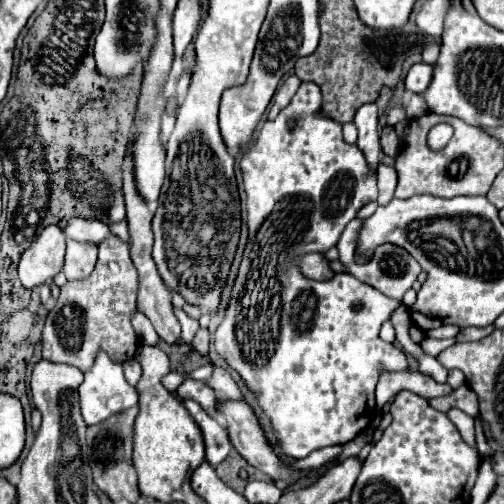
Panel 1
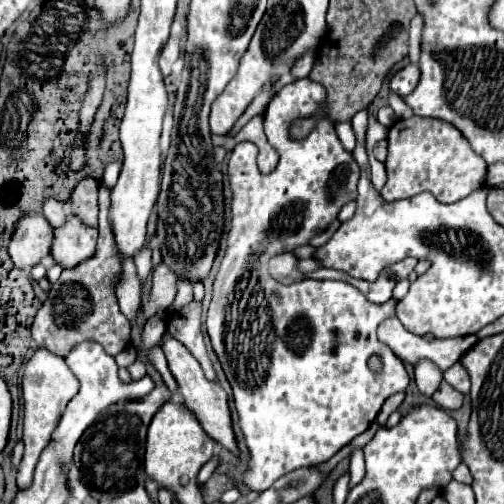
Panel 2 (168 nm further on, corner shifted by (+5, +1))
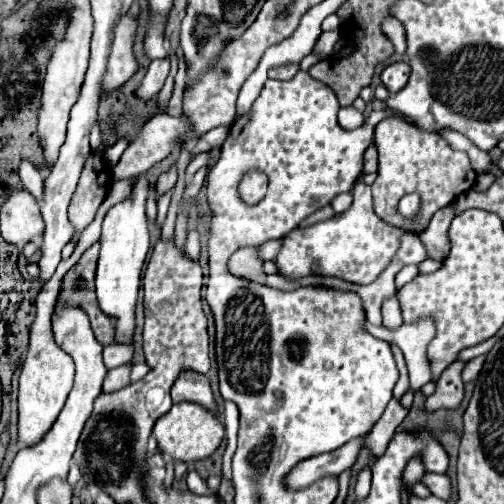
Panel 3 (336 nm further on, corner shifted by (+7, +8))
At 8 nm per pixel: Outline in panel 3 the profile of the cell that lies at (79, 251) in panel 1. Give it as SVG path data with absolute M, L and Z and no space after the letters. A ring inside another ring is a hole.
M91 152L83 164L77 190L69 204L69 220L79 232L93 222L97 208L105 200L111 184L111 164L107 164L103 156Z

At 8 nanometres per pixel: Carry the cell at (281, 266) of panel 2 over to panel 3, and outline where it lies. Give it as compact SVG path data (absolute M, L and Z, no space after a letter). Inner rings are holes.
M241 248L237 250L227 264L229 272L237 278L245 278L251 282L265 282L265 272L263 272L263 262L257 258L257 248Z

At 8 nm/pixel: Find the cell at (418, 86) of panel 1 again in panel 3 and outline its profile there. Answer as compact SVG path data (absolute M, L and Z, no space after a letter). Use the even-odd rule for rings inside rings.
M395 62L383 68L381 72L381 82L389 92L399 92L409 80L409 64L405 62Z

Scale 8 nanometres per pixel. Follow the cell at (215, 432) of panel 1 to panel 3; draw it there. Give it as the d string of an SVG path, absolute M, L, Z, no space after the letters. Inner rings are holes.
M189 470L189 472L187 472L187 486L189 486L189 490L191 490L193 494L201 494L201 496L205 496L205 494L215 494L215 490L211 490L211 488L207 486L207 482L205 482L195 470Z

